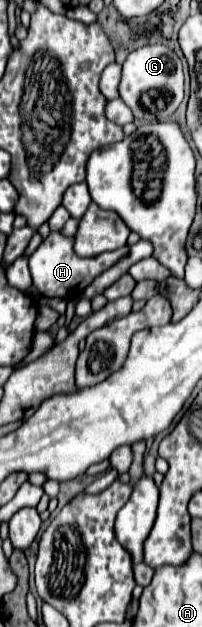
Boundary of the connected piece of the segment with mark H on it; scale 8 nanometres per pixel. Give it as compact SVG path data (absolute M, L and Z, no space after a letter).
M50 231L50 235L40 243L40 247L30 255L30 273L34 279L34 287L42 297L62 297L70 301L80 297L84 289L92 283L92 279L116 265L126 255L128 247L122 247L110 253L100 253L96 257L84 259L74 253L74 237L66 237L62 231Z

